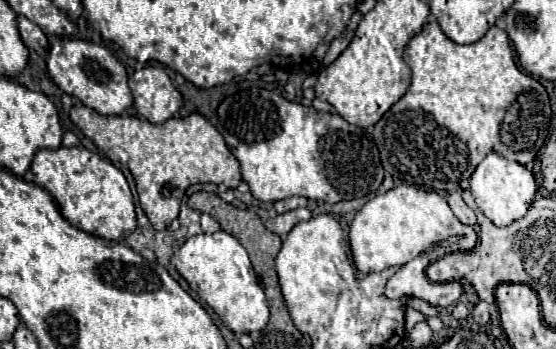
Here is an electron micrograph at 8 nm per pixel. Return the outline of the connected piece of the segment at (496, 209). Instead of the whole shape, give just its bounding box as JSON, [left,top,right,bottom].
[470,152,536,226]

